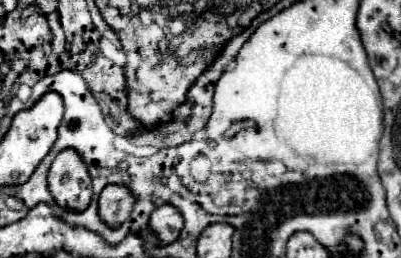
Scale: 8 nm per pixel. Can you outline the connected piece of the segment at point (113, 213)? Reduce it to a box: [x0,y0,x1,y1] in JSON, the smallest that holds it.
[99,186,133,226]

